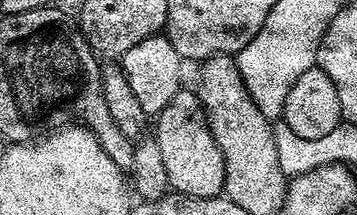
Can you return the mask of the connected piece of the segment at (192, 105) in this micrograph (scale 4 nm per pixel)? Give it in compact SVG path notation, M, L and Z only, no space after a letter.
M182 87L154 117L154 136L162 150L168 184L177 193L191 197L219 197L224 192L224 160L208 126L199 92Z

